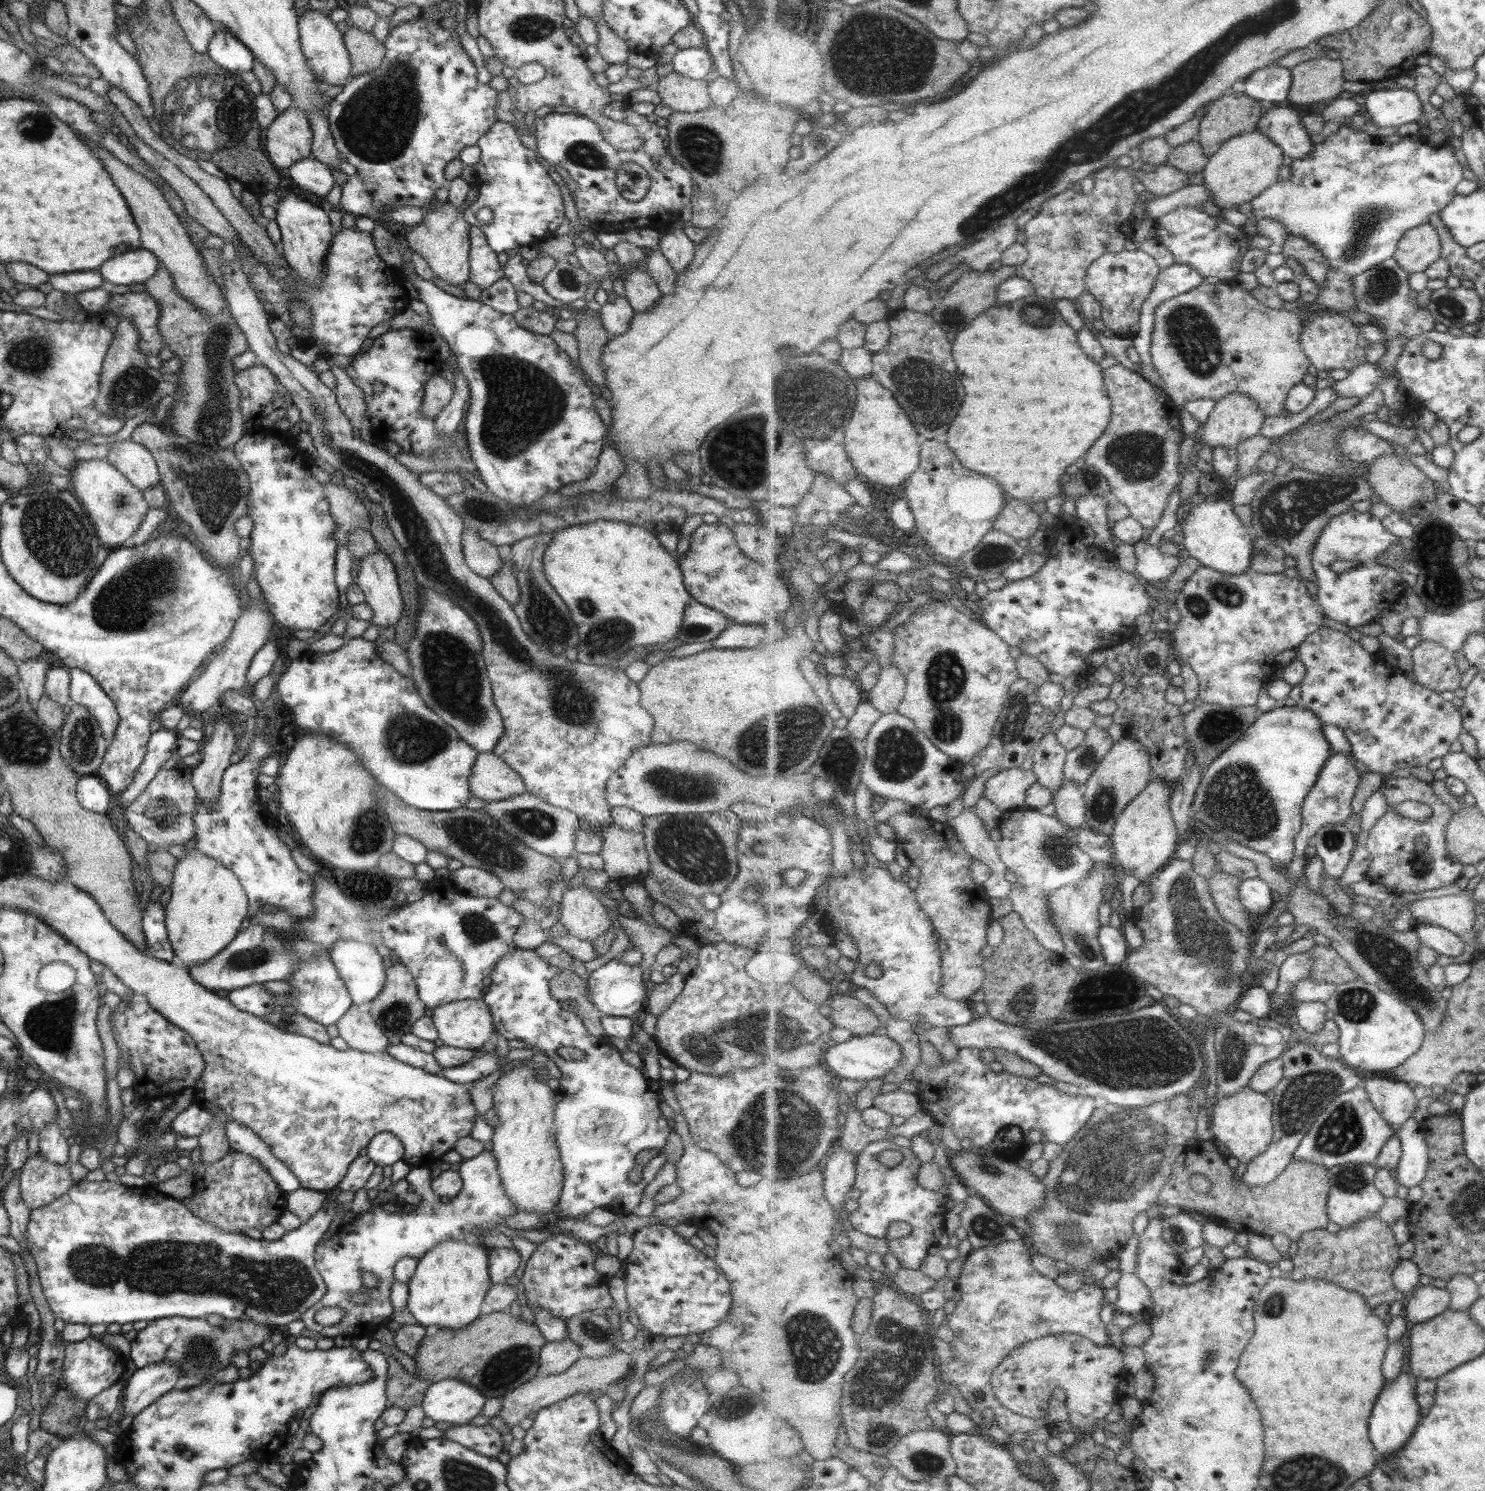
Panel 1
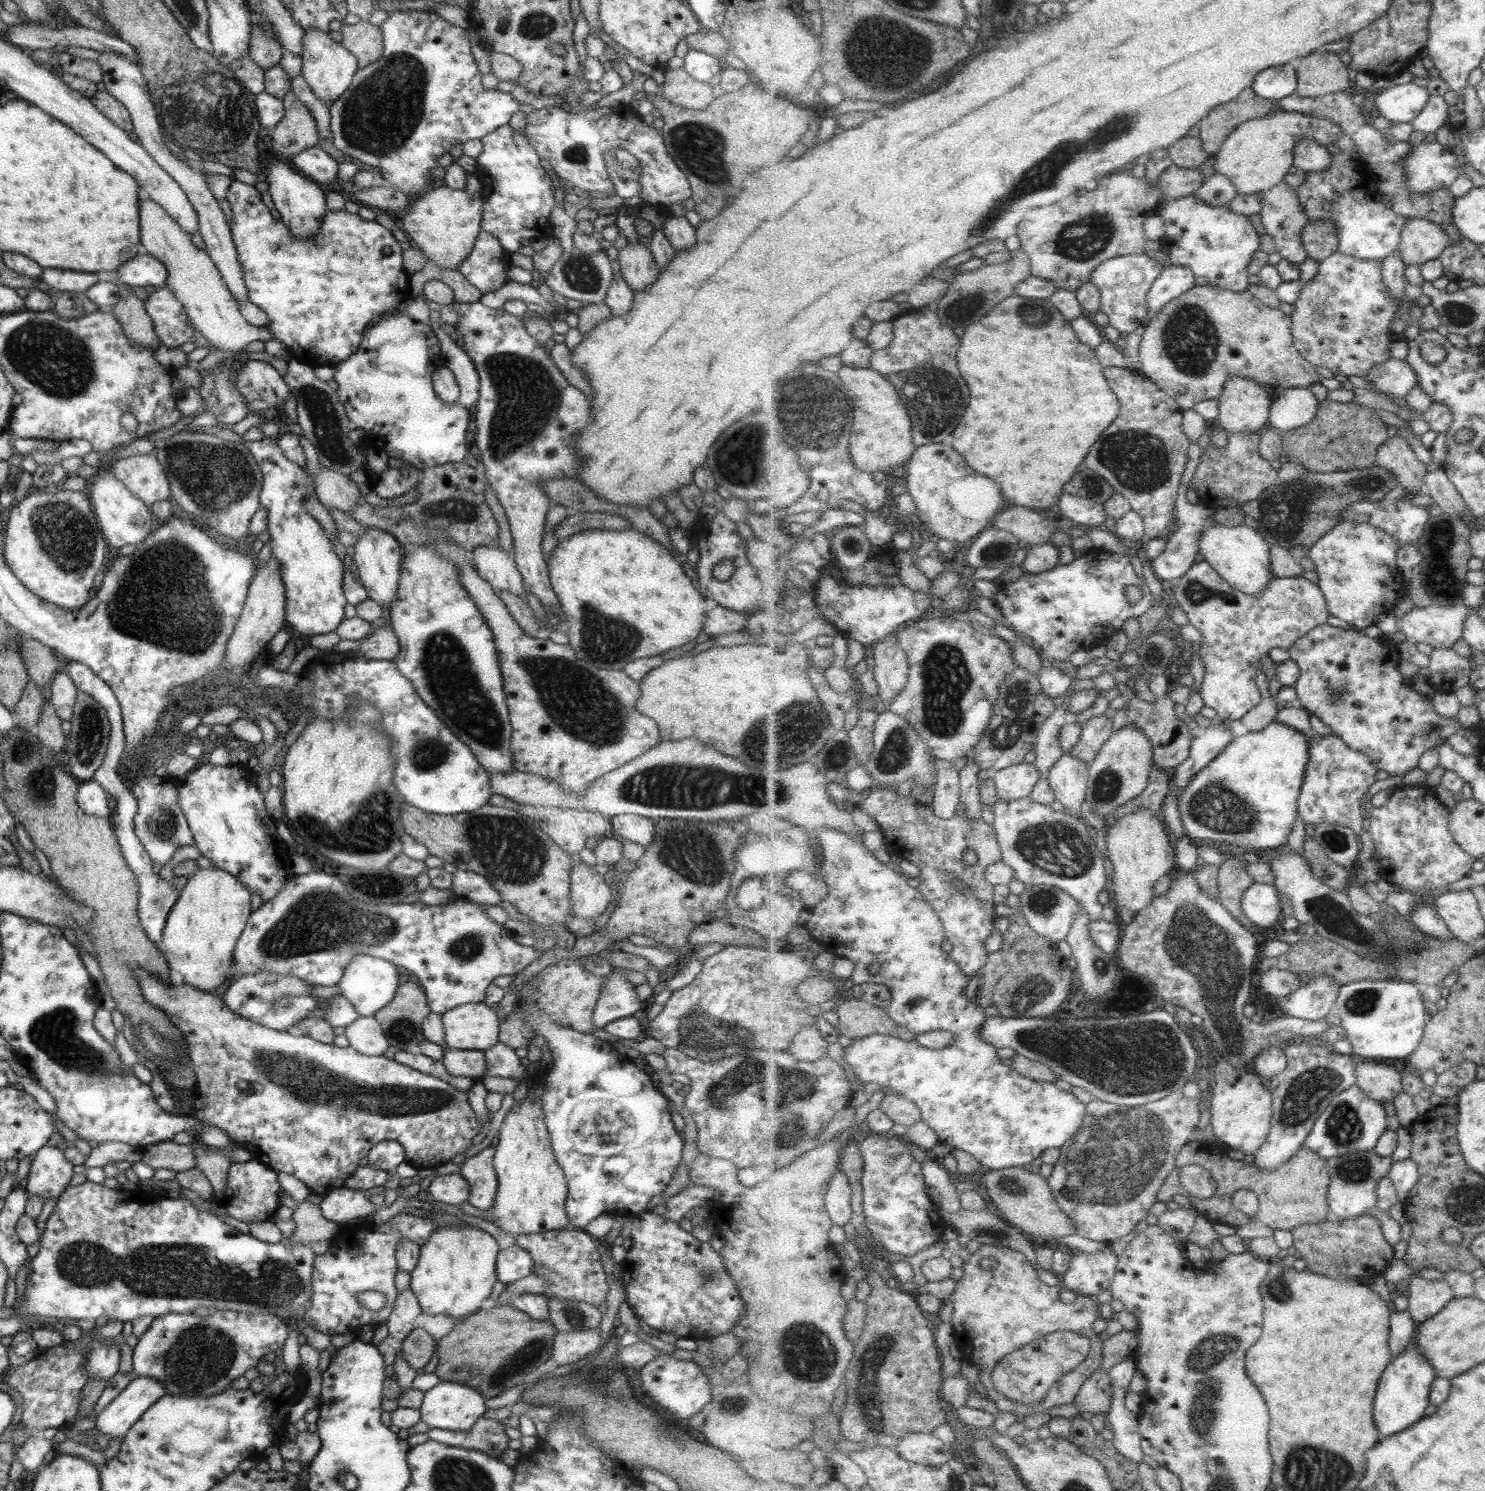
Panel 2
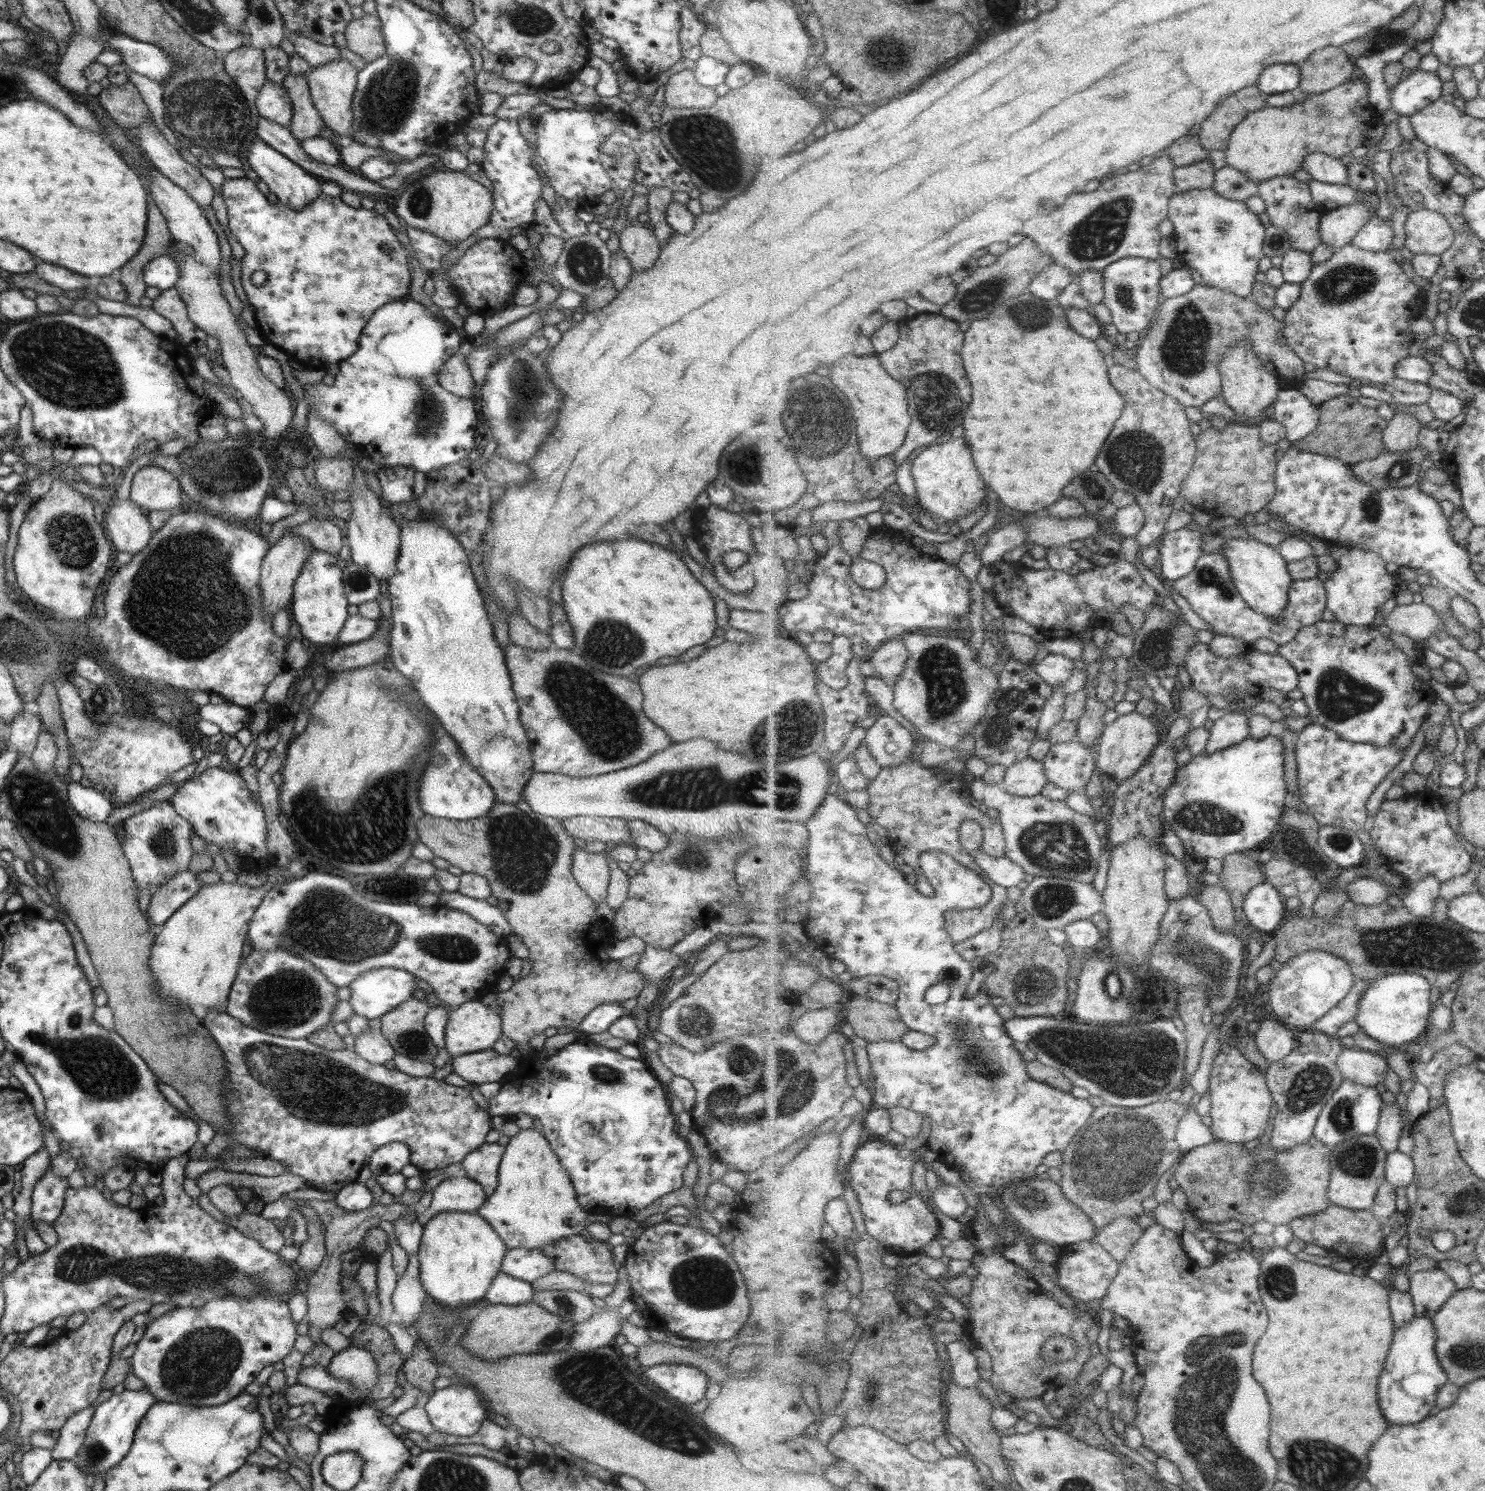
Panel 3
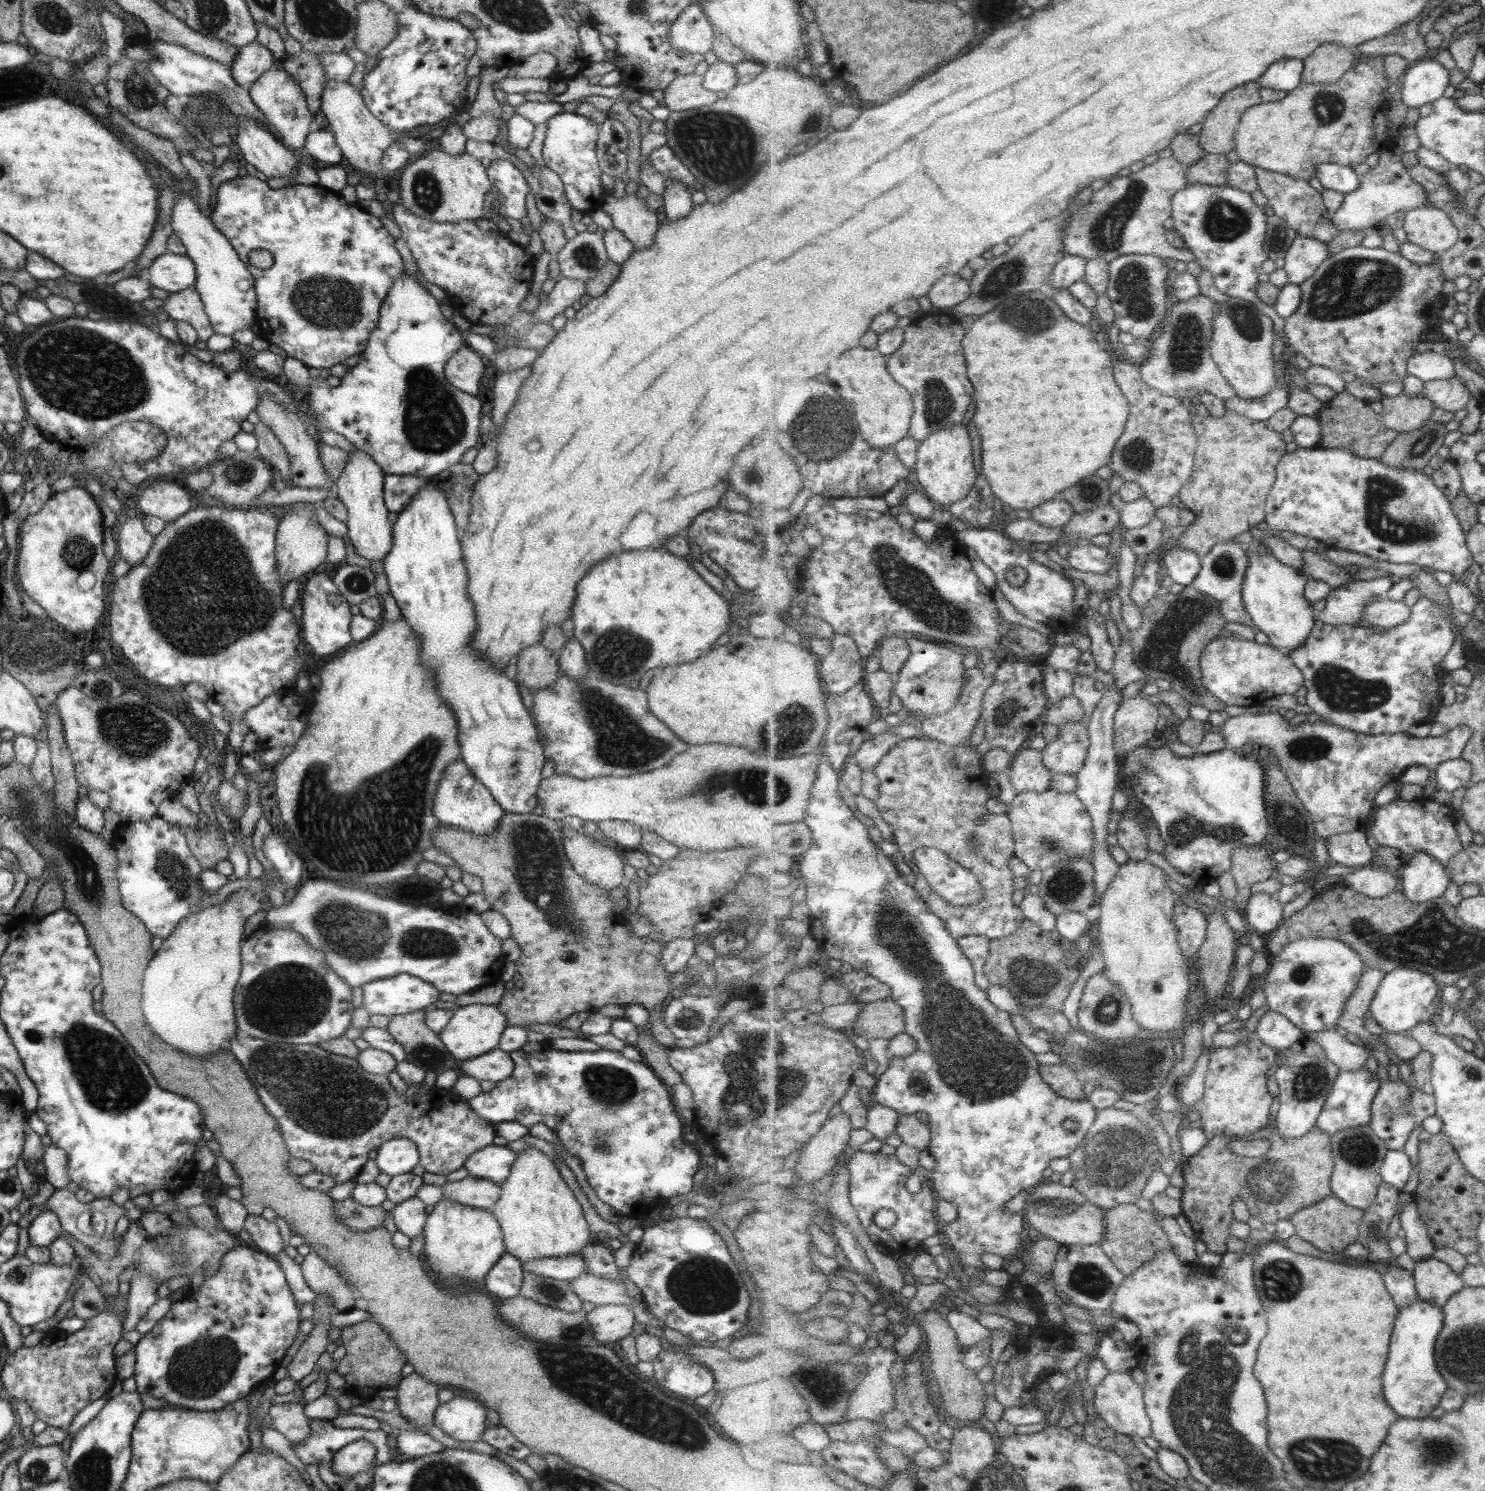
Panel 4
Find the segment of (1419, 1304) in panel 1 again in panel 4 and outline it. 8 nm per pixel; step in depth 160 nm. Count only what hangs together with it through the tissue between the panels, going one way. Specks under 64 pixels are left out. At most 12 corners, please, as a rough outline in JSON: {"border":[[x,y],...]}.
{"border":[[1447,1262],[1414,1268],[1418,1300],[1444,1307],[1466,1287]]}

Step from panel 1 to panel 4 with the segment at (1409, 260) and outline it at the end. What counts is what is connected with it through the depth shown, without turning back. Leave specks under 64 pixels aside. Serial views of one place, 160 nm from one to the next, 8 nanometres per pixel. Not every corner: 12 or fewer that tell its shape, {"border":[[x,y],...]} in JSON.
{"border":[[1431,205],[1407,213],[1408,242],[1440,255],[1460,241],[1451,217]]}

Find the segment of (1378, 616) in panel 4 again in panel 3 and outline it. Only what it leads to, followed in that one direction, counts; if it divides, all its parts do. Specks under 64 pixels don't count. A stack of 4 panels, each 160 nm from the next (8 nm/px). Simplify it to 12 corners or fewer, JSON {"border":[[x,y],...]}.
{"border":[[1429,604],[1395,605],[1384,624],[1412,640],[1444,628]]}

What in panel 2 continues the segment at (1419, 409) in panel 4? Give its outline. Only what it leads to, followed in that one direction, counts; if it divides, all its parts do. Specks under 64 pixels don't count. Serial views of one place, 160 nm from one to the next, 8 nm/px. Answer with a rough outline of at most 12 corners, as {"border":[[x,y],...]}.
{"border":[[1395,435],[1379,448],[1375,464],[1390,470],[1398,486],[1427,491],[1430,466]]}

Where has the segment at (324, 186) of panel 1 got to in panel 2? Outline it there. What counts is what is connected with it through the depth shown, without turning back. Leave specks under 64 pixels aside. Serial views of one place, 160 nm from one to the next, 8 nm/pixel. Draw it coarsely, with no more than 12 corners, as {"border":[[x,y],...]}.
{"border":[[317,146],[289,162],[313,183],[337,181],[337,163]]}

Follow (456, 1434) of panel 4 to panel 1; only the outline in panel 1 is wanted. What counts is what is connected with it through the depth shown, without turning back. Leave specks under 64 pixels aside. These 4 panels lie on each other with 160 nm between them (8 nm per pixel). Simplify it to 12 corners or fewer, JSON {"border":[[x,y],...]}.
{"border":[[457,1379],[427,1387],[420,1408],[437,1426],[464,1425],[486,1396]]}

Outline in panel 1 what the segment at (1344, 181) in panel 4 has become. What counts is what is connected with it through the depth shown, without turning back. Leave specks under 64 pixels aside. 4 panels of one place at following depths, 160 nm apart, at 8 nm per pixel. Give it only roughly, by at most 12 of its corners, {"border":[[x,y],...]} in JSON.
{"border":[[1267,106],[1257,129],[1291,159],[1315,144],[1291,107]]}

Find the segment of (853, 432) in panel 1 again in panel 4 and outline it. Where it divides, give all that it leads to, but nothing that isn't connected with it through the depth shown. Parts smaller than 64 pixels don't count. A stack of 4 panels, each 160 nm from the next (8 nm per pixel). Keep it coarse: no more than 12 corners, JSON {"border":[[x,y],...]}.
{"border":[[863,346],[829,370],[873,448],[909,435],[912,394]]}

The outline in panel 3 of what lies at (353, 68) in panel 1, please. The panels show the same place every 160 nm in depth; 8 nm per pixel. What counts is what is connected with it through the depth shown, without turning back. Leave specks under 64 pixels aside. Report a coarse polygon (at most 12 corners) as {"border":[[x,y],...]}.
{"border":[[375,13],[351,19],[346,49],[365,64],[385,52]]}

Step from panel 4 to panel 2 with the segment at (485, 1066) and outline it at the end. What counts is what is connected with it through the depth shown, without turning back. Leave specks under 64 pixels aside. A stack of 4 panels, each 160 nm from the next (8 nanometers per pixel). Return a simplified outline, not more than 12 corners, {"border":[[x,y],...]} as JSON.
{"border":[[445,1048],[440,1060],[453,1076],[481,1079],[482,1051]]}

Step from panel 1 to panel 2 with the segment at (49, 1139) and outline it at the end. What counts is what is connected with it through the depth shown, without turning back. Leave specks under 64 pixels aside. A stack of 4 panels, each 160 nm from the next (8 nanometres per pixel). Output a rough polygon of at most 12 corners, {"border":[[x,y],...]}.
{"border":[[41,1146],[22,1186],[44,1203],[74,1174],[63,1151]]}

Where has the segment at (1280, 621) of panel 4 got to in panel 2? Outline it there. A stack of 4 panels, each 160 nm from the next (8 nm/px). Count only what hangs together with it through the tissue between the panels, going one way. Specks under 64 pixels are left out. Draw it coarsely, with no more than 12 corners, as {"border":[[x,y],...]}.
{"border":[[1215,521],[1203,530],[1204,560],[1257,596],[1277,579],[1272,544],[1256,527]]}

